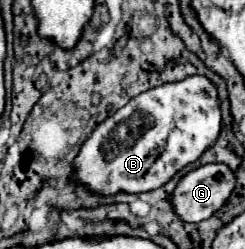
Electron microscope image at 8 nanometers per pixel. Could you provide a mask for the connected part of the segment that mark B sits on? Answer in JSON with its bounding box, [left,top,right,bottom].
[72,75,220,195]

